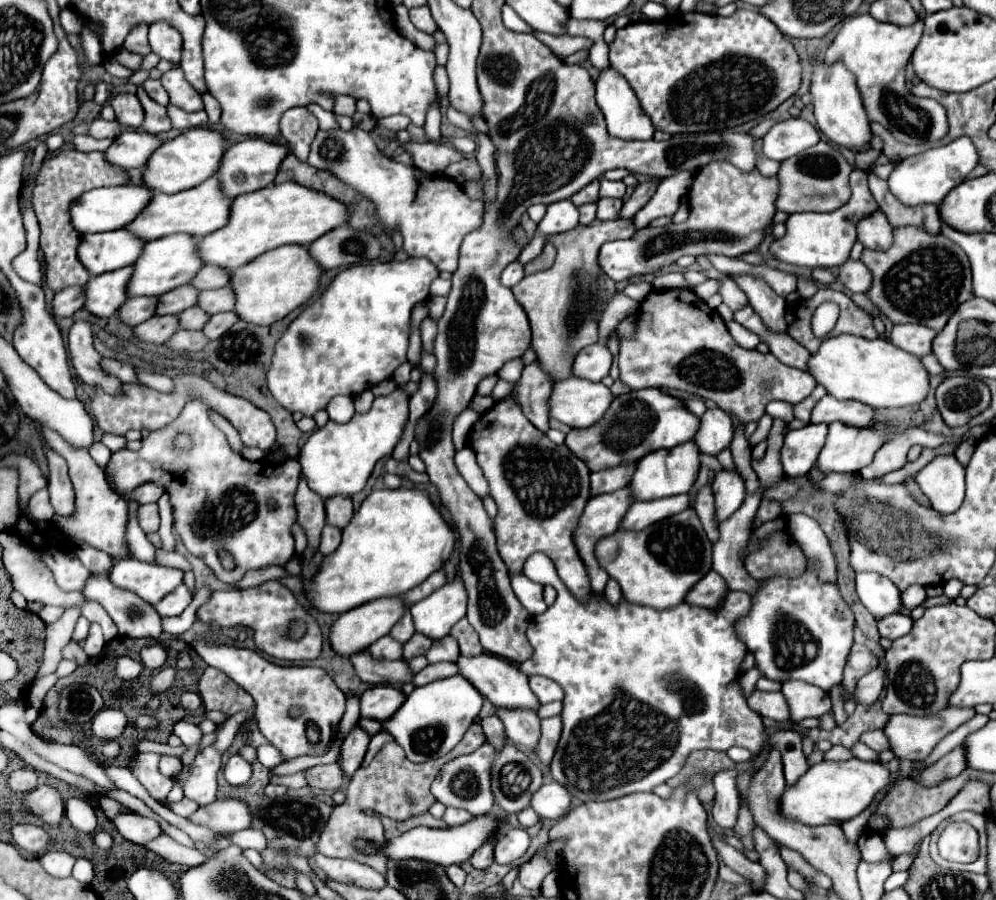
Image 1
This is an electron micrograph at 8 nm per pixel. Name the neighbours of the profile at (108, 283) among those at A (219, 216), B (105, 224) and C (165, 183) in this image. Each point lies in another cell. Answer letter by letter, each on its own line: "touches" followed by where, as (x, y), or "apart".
A: apart
B: apart
C: apart

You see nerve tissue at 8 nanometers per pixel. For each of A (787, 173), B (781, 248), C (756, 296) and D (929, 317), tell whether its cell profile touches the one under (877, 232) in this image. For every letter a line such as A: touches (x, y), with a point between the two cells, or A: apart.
A: apart
B: touches (858, 219)
C: apart
D: touches (882, 249)

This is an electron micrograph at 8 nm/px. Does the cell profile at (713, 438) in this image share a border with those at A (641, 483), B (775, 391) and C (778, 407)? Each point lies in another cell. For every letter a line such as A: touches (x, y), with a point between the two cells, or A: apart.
A: touches (696, 446)
B: touches (721, 409)
C: apart

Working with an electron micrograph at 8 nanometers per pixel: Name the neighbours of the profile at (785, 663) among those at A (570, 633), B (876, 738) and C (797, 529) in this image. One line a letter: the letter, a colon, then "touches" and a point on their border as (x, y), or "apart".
A: touches (735, 624)
B: apart
C: touches (817, 576)

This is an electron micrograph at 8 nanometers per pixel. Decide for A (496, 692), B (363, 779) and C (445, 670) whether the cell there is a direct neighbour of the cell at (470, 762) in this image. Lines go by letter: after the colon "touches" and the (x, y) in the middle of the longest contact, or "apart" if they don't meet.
A: apart
B: touches (447, 762)
C: apart

